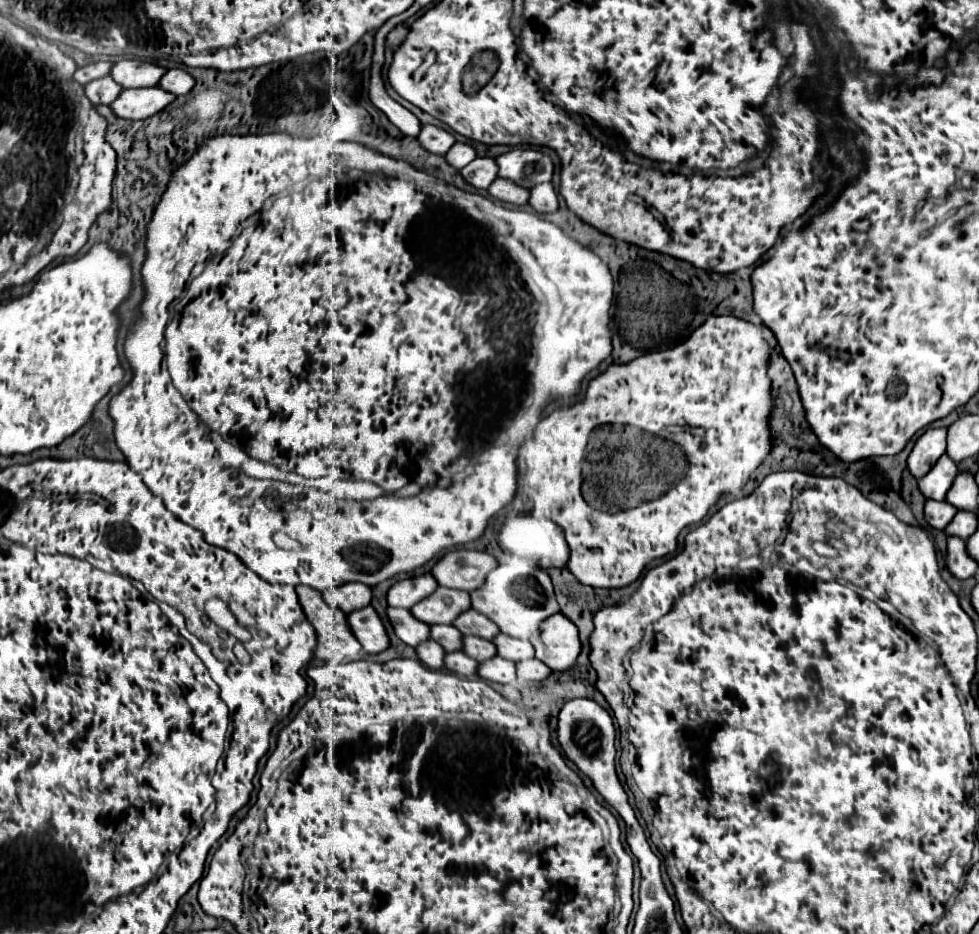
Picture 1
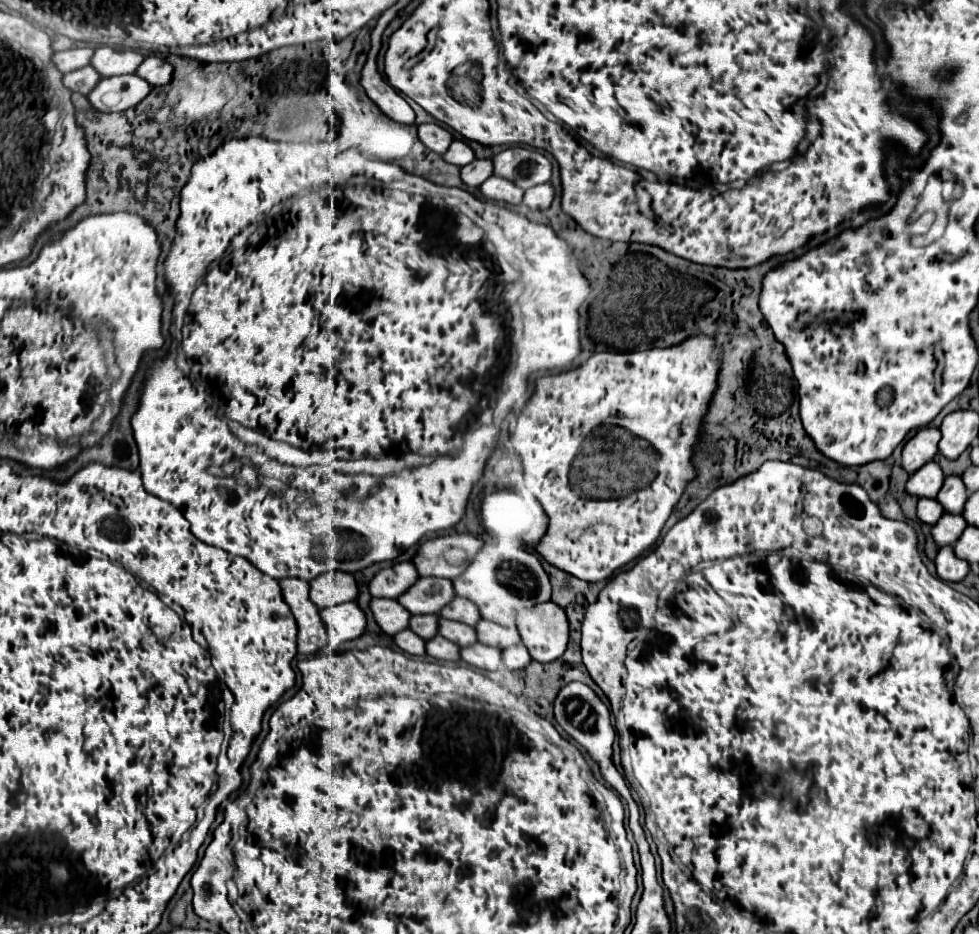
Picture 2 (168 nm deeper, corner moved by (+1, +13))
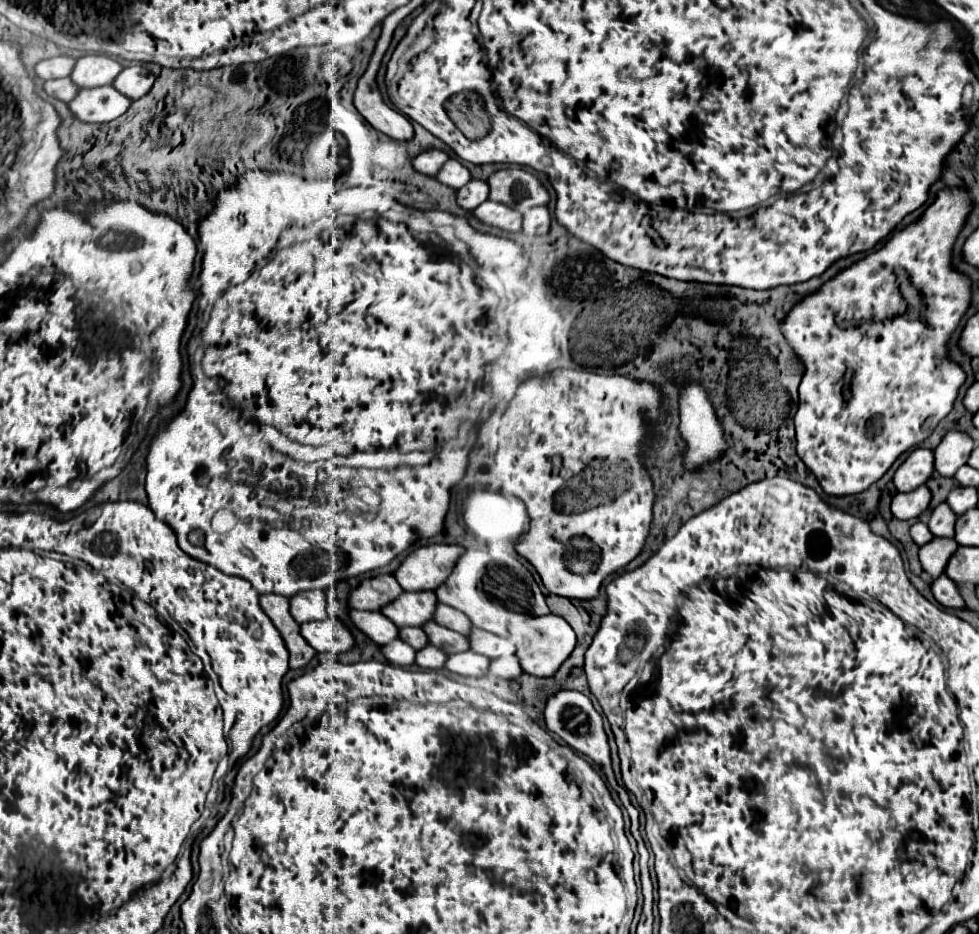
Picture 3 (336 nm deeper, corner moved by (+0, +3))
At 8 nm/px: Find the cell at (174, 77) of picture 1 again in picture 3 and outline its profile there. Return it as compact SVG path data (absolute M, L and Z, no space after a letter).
M129 66L119 72L119 76L113 80L113 88L123 92L129 100L137 100L145 96L151 90L151 84L155 82L155 76L145 70L143 66Z

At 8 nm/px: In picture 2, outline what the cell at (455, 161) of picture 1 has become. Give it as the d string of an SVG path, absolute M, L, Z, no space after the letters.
M454 140L454 142L450 144L450 148L446 150L444 158L446 158L446 162L450 162L450 164L466 166L468 162L474 160L474 150L472 150L466 142L462 142L462 140Z

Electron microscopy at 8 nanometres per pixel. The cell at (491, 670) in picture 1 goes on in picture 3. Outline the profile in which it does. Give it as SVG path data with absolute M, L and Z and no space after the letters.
M471 650L467 652L459 652L459 654L451 654L447 658L447 666L449 672L461 674L461 676L473 676L473 678L481 678L487 674L489 668L489 658L475 654Z

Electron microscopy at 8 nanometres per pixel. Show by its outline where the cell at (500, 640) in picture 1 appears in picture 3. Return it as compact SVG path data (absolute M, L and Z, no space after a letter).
M473 628L471 634L469 634L469 644L471 644L471 650L477 652L477 654L483 654L487 658L499 658L503 654L515 654L515 644L511 644L509 640L501 638L501 636L495 636L491 632L485 632L485 630L479 630L479 628Z

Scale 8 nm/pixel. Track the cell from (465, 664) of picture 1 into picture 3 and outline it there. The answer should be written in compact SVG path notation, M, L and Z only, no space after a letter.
M427 644L423 650L419 650L417 660L415 660L417 666L427 668L427 670L439 670L445 666L445 662L447 662L447 654L431 644Z

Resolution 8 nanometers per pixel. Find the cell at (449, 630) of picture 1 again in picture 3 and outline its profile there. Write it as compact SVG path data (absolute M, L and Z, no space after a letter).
M401 628L399 630L399 638L403 642L407 642L409 646L413 646L415 650L421 650L421 648L425 648L429 644L427 642L427 634L421 628Z

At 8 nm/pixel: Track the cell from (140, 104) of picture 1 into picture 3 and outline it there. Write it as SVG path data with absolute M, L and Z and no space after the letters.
M101 86L101 88L81 88L75 100L71 100L67 106L81 122L103 124L119 118L129 108L129 104L131 100L117 92L113 86Z

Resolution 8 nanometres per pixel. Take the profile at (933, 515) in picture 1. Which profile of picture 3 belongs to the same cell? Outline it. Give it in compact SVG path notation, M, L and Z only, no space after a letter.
M915 522L915 524L911 526L911 540L913 540L917 546L927 544L931 538L933 538L933 534L929 532L927 524L923 524L923 522Z

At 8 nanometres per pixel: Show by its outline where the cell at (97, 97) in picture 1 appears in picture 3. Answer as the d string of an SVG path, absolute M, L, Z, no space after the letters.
M59 78L59 80L47 80L43 84L43 90L47 96L53 96L61 102L71 102L75 98L75 94L79 92L79 88L69 80L69 78Z

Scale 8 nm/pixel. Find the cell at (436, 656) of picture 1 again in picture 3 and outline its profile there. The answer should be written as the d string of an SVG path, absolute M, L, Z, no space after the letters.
M399 638L393 640L391 644L383 646L381 652L389 660L389 664L397 664L397 666L413 666L415 664L415 650Z

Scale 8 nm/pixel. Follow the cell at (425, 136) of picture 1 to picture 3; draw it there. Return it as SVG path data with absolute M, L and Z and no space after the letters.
M425 150L413 158L413 168L419 174L435 176L445 162L447 162L447 154L443 150Z

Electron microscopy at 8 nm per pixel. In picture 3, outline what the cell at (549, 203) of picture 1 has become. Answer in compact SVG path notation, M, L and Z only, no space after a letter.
M547 206L531 208L523 214L523 234L543 236L549 232L549 210Z

